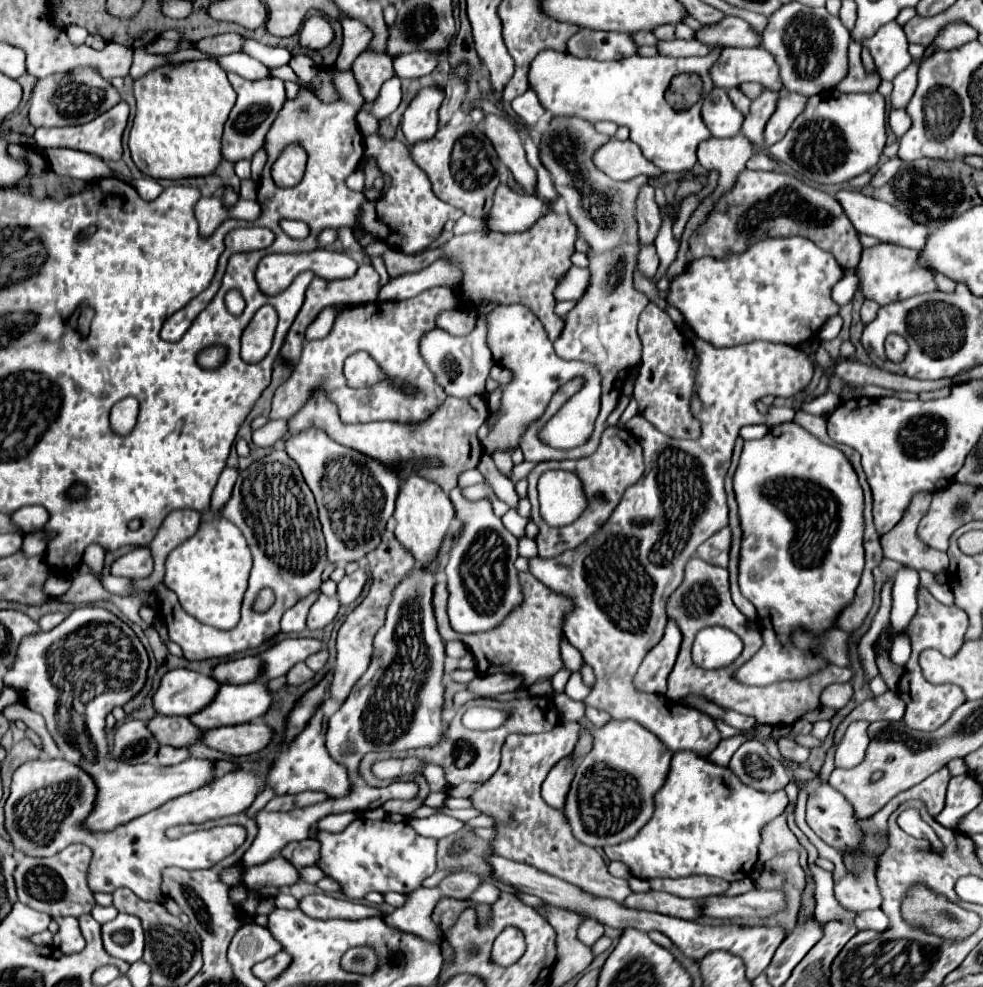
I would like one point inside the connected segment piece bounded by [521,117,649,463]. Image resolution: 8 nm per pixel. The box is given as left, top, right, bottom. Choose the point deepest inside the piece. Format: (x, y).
(602, 328)

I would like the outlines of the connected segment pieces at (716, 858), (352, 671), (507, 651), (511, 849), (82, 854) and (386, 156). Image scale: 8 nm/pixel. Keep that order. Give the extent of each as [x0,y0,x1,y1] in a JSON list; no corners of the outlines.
[[603,751,787,881],[329,527,415,705],[457,575,573,687],[471,721,633,903],[15,843,97,917],[361,135,463,253]]

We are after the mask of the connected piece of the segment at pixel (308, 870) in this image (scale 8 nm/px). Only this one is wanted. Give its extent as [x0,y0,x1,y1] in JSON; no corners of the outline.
[303,865,325,883]

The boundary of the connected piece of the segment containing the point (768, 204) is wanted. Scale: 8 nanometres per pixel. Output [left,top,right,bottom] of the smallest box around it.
[691,169,863,269]

